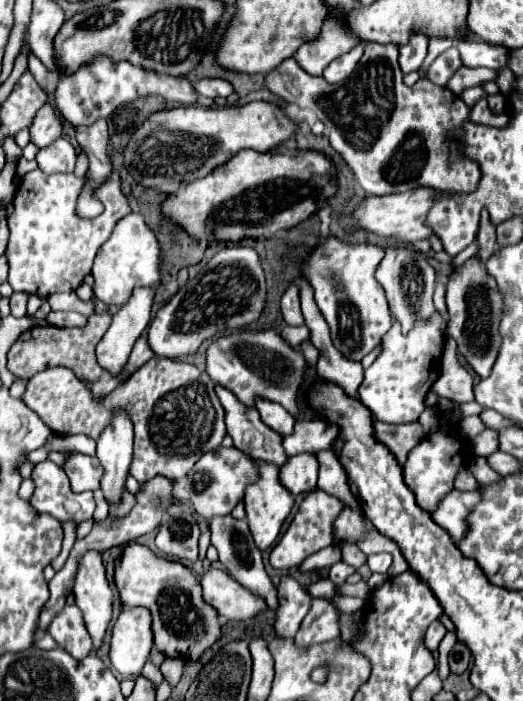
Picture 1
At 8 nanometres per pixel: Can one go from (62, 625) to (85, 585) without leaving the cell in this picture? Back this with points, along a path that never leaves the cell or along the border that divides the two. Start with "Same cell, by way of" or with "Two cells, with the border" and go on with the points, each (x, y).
Two cells, with the border (75, 604), (80, 608), (80, 611), (82, 611), (83, 613), (84, 623), (93, 643), (93, 654)

